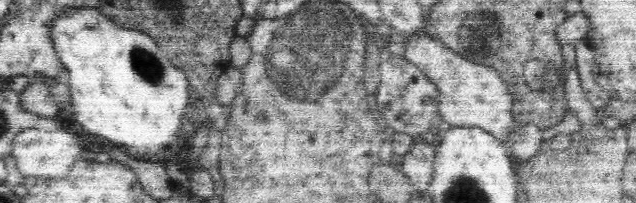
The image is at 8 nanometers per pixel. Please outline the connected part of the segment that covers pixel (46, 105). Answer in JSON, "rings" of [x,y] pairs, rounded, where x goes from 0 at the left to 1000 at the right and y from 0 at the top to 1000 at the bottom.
{"rings":[[[68,384],[31,458],[31,507],[38,547],[64,581],[86,581],[93,547],[80,463],[79,404]]]}

